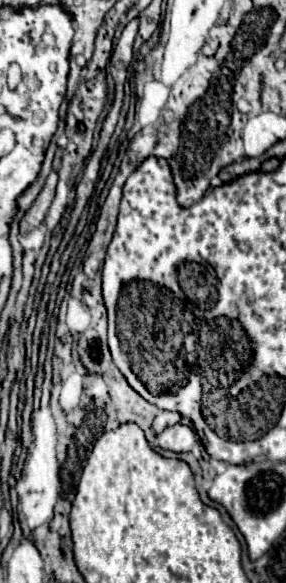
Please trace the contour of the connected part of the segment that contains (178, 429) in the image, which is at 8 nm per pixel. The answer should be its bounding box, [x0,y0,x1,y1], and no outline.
[157,424,197,454]

